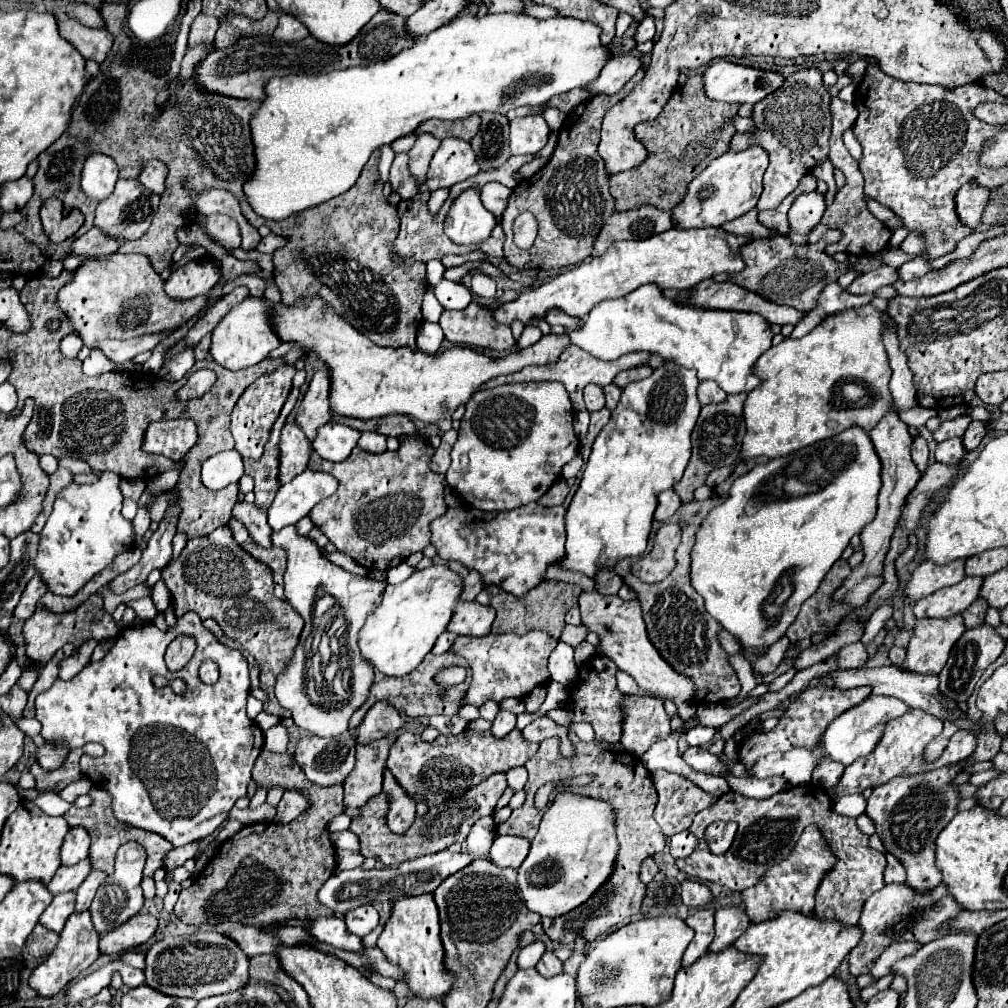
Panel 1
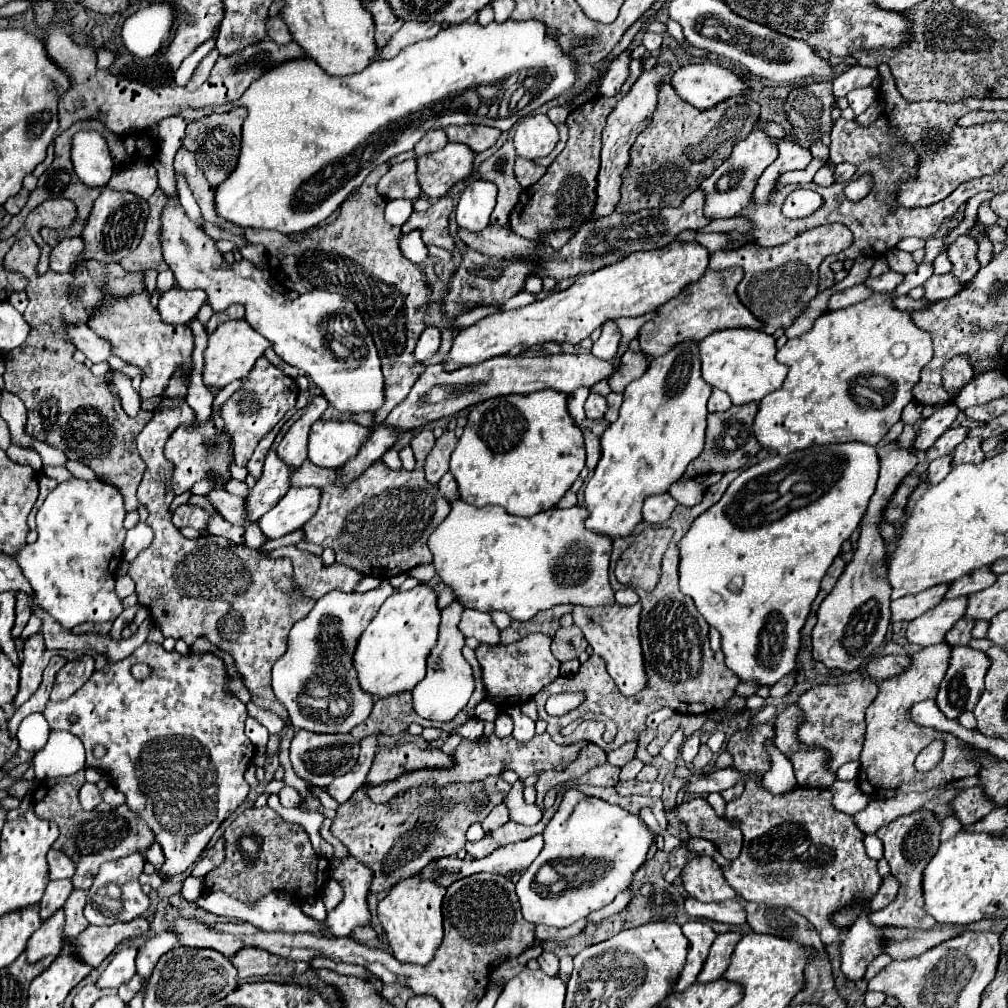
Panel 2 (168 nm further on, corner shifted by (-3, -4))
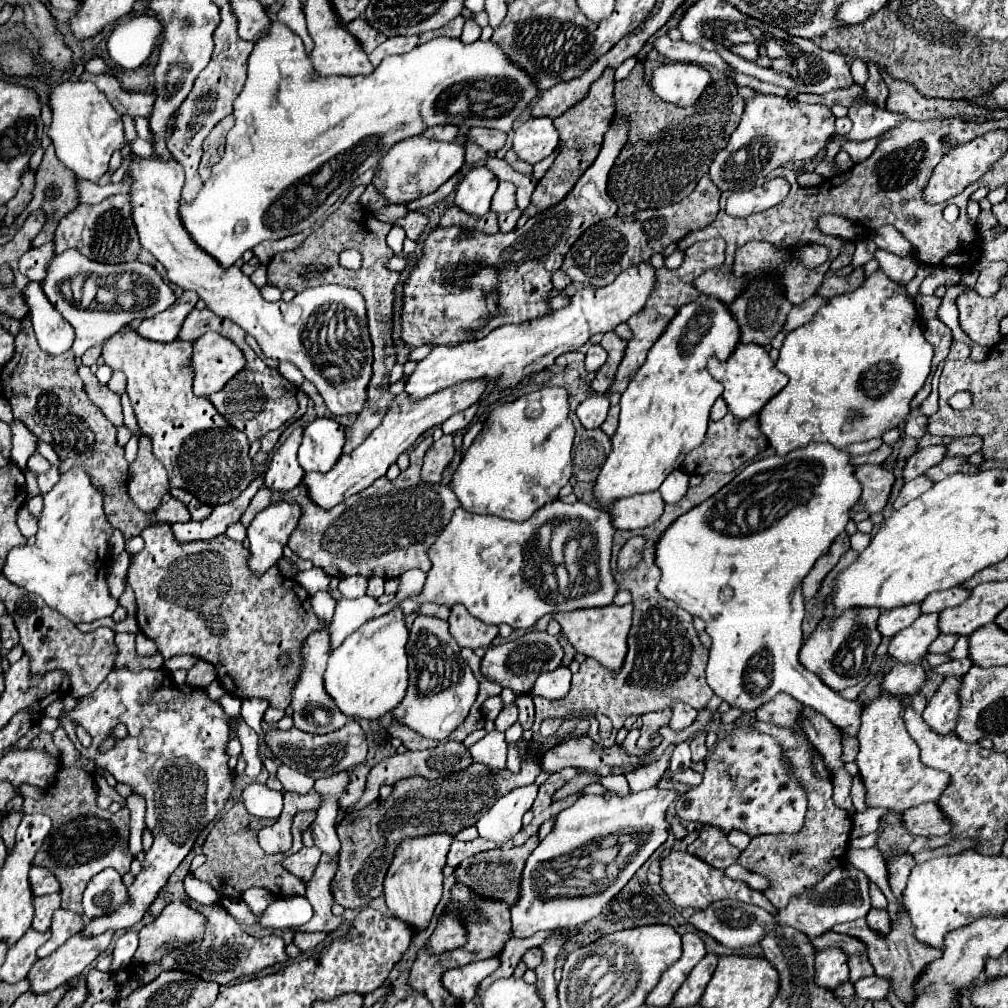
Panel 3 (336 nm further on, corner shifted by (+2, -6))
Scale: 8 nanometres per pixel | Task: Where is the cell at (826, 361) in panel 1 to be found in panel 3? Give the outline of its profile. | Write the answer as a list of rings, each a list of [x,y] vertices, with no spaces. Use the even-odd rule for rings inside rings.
[[[878,269],[874,275],[866,275],[866,281],[864,281],[862,287],[858,287],[858,289],[852,291],[852,293],[836,295],[836,297],[828,299],[826,307],[822,307],[822,309],[814,315],[812,321],[800,325],[798,329],[794,329],[794,331],[790,331],[790,333],[786,335],[786,341],[784,341],[784,345],[782,345],[782,349],[780,349],[780,357],[778,357],[778,361],[776,361],[776,369],[782,371],[782,373],[786,373],[790,381],[788,381],[788,385],[786,385],[778,395],[774,395],[774,397],[764,405],[764,409],[758,413],[760,431],[768,437],[770,447],[774,447],[778,455],[786,455],[786,453],[790,453],[790,451],[794,451],[794,449],[806,447],[806,445],[812,443],[812,441],[816,441],[816,443],[824,441],[824,443],[834,445],[836,449],[846,449],[846,447],[852,445],[852,443],[860,443],[860,441],[868,441],[868,439],[874,439],[874,437],[882,437],[888,429],[894,429],[894,427],[898,427],[900,423],[906,421],[906,417],[908,417],[908,413],[910,413],[910,401],[912,401],[912,397],[922,389],[922,385],[924,385],[924,381],[926,381],[926,377],[928,377],[928,373],[930,373],[930,361],[932,361],[932,345],[930,345],[930,343],[924,339],[924,335],[922,335],[922,329],[920,329],[920,313],[918,313],[918,309],[914,307],[914,303],[908,301],[908,297],[906,297],[906,287],[896,285],[894,281],[890,281],[890,279]]]

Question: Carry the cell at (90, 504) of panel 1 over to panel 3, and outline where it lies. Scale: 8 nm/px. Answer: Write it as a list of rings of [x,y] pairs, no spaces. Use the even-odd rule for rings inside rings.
[[[72,467],[64,475],[60,475],[60,481],[44,495],[44,511],[38,519],[36,541],[26,547],[14,547],[6,557],[2,573],[18,587],[40,595],[52,609],[60,611],[60,615],[64,615],[72,623],[92,623],[102,617],[112,617],[114,609],[118,607],[118,601],[110,595],[106,585],[106,569],[112,561],[108,553],[112,531],[114,527],[104,515],[102,493],[90,483],[90,477],[80,467]]]

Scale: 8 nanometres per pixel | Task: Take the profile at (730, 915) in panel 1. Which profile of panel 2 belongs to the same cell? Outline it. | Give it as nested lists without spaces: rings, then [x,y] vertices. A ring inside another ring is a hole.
[[[741,933],[717,935],[717,939],[711,945],[709,957],[707,957],[701,973],[697,975],[697,983],[711,983],[711,981],[717,981],[723,977],[723,973],[729,965],[729,957],[739,939],[741,939]]]

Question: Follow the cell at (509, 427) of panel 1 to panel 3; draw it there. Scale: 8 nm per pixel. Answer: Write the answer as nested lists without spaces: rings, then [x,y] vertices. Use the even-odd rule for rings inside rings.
[[[542,387],[514,401],[500,403],[488,415],[480,435],[464,451],[452,475],[450,487],[462,509],[526,521],[540,507],[556,501],[560,489],[572,477],[572,443],[576,431],[568,415],[568,391],[564,387]]]

